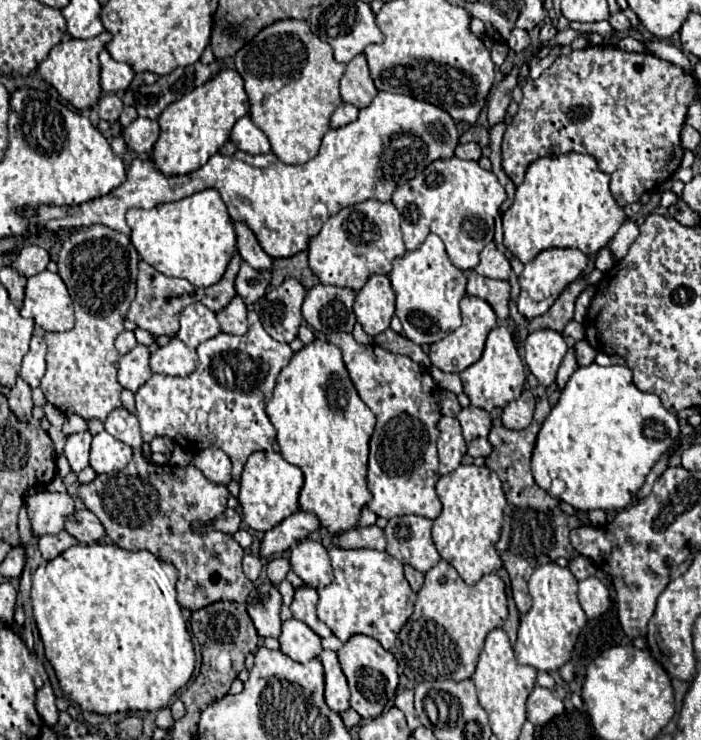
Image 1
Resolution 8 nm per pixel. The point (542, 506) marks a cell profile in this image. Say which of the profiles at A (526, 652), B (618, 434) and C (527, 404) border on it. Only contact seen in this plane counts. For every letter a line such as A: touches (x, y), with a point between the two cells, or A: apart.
A: touches (528, 592)
B: touches (532, 453)
C: touches (524, 427)

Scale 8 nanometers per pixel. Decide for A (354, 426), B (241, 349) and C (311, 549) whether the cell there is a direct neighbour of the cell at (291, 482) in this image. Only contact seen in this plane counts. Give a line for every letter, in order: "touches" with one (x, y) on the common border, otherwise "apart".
A: touches (301, 473)
B: touches (247, 460)
C: apart

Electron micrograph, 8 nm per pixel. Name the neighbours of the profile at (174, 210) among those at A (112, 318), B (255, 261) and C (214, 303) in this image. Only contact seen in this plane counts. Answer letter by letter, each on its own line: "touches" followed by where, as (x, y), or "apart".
A: touches (134, 247)
B: touches (235, 236)
C: touches (223, 272)

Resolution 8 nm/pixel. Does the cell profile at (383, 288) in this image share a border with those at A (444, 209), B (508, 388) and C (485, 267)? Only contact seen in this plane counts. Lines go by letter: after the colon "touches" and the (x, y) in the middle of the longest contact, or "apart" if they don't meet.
A: apart
B: apart
C: apart

